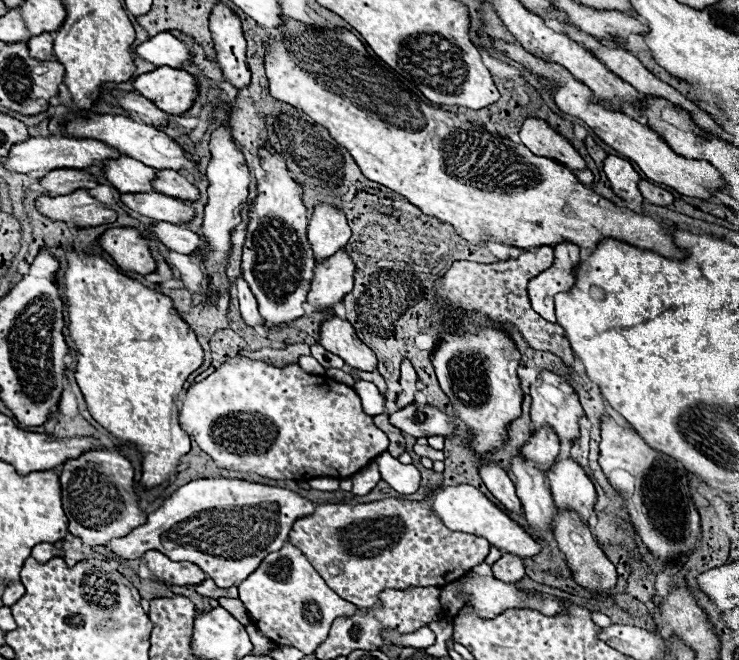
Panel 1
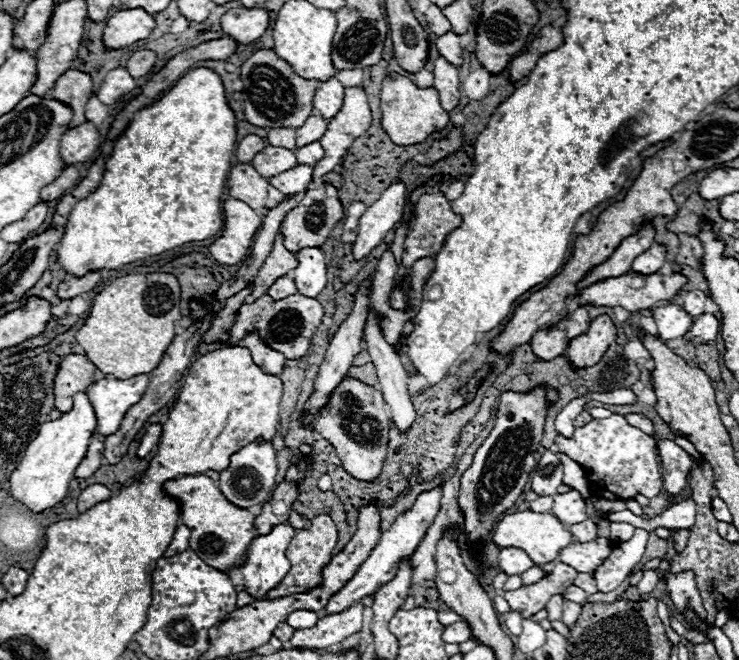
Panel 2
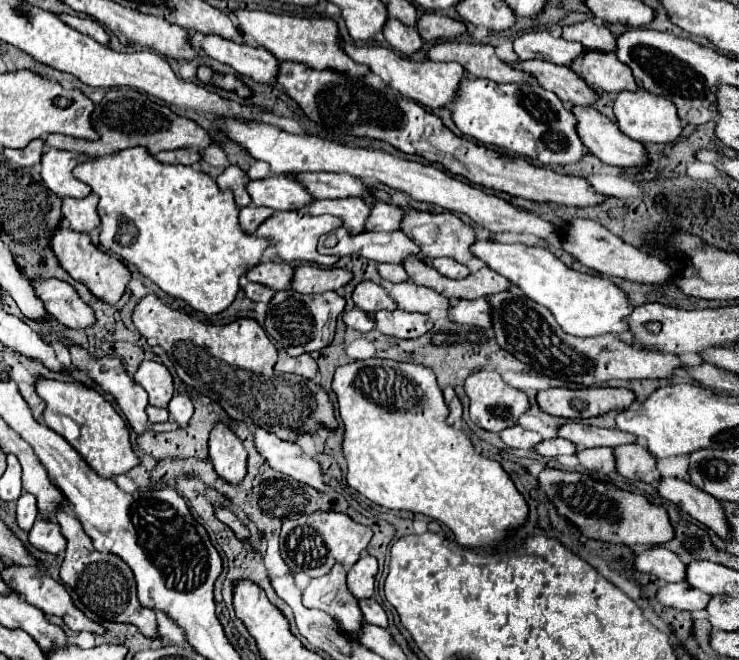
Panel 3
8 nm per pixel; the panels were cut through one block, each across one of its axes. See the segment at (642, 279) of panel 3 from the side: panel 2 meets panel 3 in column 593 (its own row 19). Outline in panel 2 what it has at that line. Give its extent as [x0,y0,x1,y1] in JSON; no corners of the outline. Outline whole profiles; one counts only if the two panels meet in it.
[220,8,270,44]

